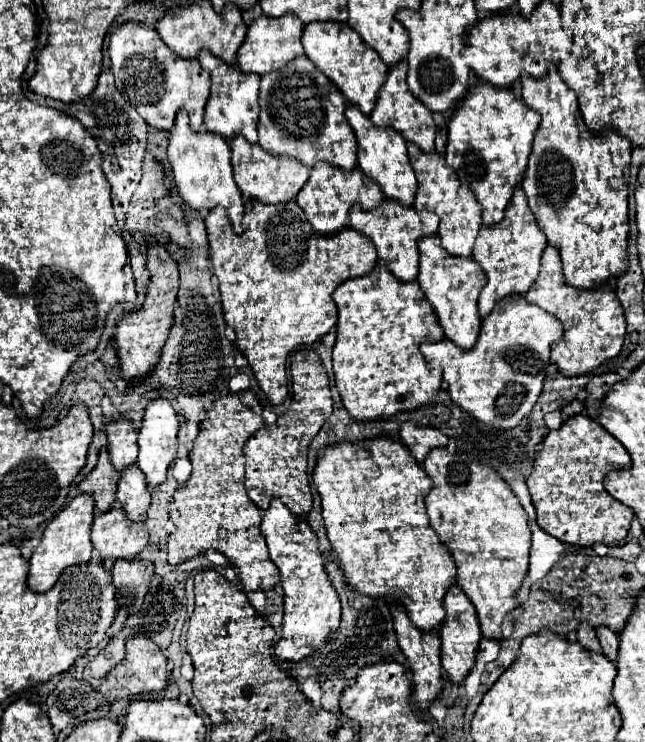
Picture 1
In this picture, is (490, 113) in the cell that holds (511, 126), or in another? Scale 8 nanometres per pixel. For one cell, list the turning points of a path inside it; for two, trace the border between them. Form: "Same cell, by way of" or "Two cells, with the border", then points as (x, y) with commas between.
Same cell, by way of (501, 123)

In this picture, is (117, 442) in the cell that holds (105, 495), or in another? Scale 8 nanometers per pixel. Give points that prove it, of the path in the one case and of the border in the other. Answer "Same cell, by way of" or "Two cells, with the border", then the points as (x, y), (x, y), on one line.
Two cells, with the border (107, 447), (109, 450), (110, 460), (112, 461), (114, 468), (120, 471)

